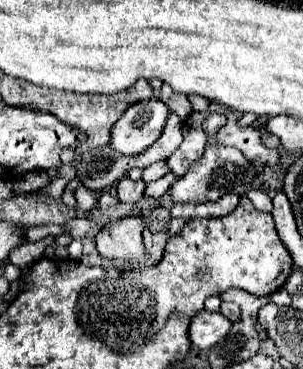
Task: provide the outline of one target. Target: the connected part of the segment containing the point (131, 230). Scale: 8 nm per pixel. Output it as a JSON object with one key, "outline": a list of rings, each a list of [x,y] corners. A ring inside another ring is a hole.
{"outline":[[[126,217],[104,225],[96,237],[98,253],[118,265],[134,265],[146,261],[146,247],[142,243],[144,221],[140,217]]]}

